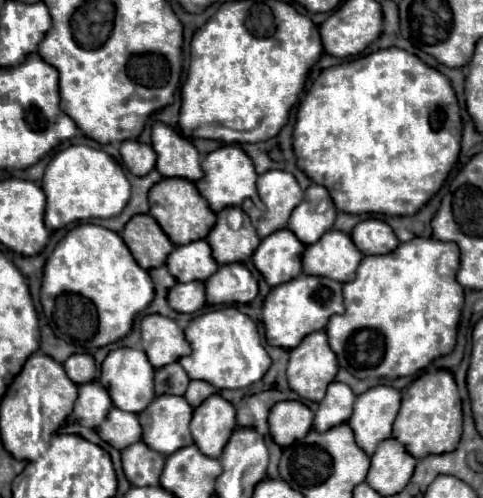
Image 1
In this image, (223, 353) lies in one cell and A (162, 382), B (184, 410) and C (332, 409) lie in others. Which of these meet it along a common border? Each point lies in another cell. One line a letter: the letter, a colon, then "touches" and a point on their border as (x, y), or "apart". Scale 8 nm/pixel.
A: touches (185, 370)
B: apart
C: apart

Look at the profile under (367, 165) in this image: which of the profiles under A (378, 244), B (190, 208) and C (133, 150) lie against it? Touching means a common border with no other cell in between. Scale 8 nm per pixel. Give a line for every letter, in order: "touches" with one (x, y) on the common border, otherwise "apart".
A: touches (375, 215)
B: apart
C: apart

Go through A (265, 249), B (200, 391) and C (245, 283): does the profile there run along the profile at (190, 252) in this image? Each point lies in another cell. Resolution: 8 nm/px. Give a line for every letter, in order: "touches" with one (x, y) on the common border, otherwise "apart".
A: apart
B: apart
C: touches (212, 274)

